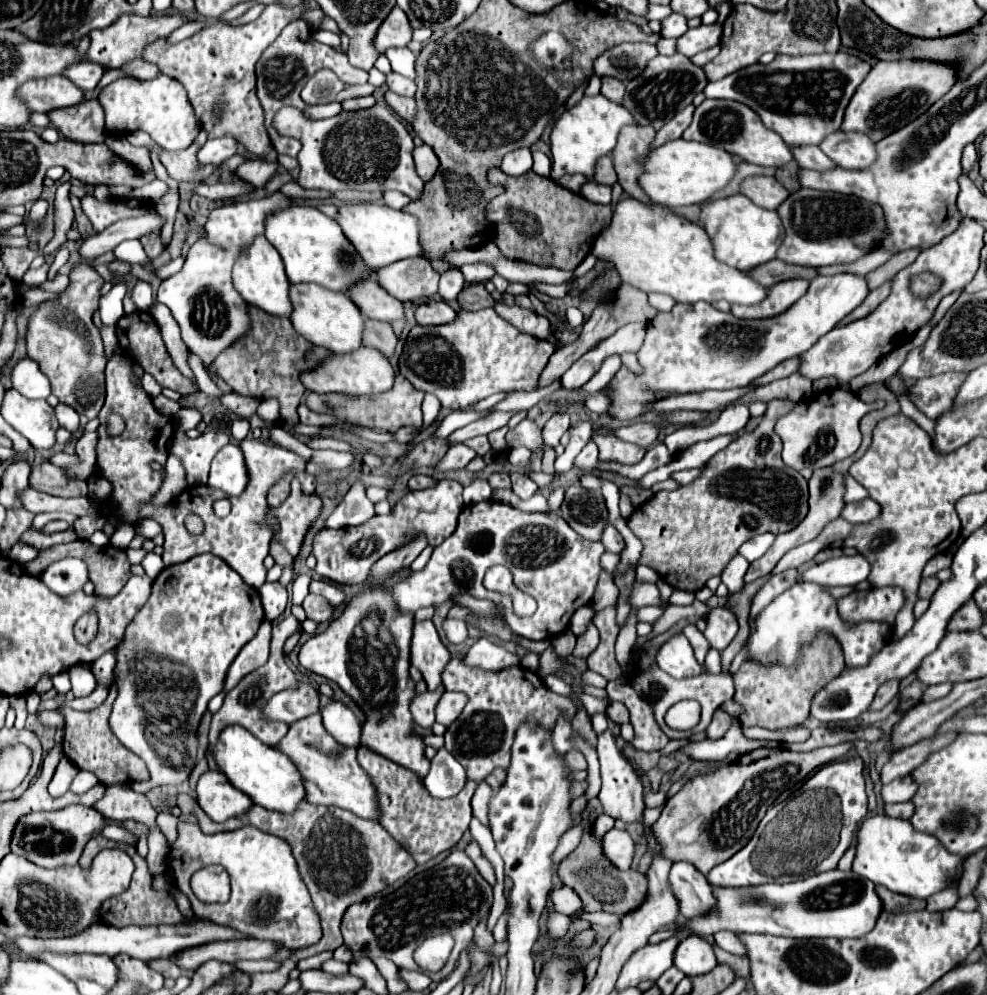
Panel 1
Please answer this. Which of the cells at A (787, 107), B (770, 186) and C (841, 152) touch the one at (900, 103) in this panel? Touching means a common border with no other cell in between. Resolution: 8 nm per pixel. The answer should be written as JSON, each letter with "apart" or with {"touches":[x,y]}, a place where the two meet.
{"A":{"touches":[852,96]},"B":"apart","C":{"touches":[859,132]}}

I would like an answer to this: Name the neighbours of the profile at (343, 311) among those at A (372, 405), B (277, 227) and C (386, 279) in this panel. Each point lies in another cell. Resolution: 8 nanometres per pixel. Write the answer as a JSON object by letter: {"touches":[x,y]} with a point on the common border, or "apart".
{"A":"apart","B":{"touches":[321,286]},"C":"apart"}

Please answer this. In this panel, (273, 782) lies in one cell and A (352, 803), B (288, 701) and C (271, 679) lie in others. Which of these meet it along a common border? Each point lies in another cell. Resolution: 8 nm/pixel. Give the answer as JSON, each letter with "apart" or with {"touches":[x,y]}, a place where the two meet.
{"A":{"touches":[297,768]},"B":"apart","C":{"touches":[243,728]}}

